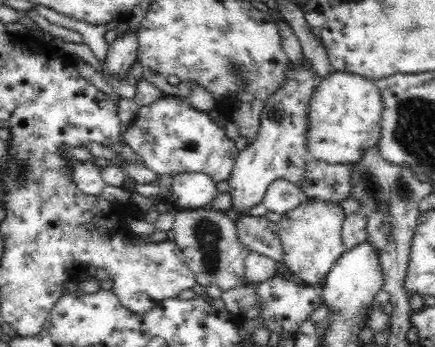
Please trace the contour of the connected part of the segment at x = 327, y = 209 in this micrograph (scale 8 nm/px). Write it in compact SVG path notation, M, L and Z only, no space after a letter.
M316 198L305 199L281 215L278 221L279 237L288 269L305 285L321 288L330 267L344 252L341 232L346 215L338 202Z

